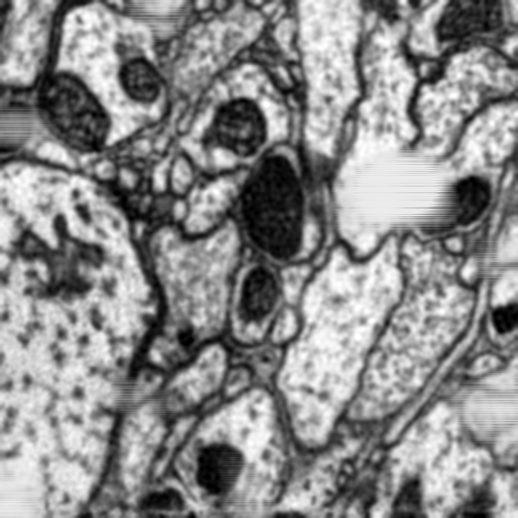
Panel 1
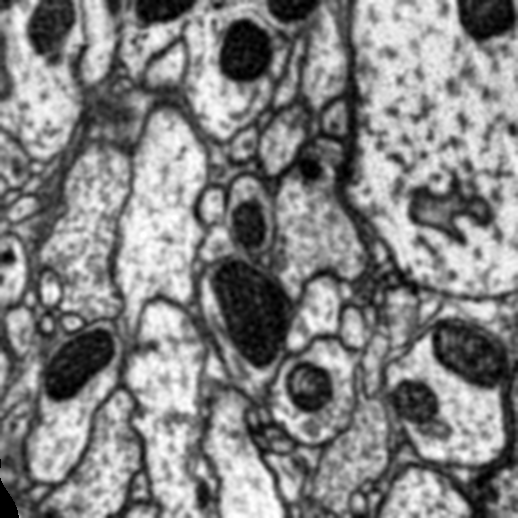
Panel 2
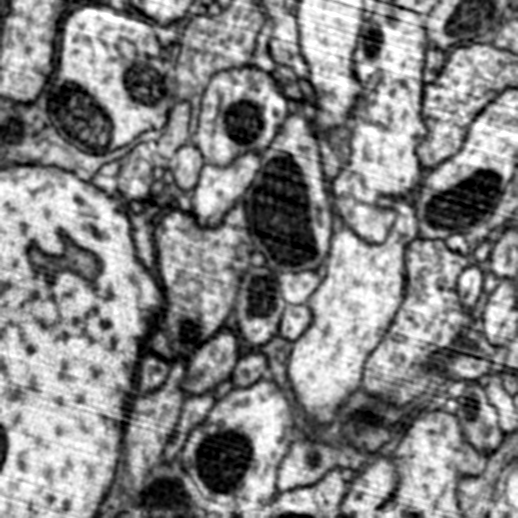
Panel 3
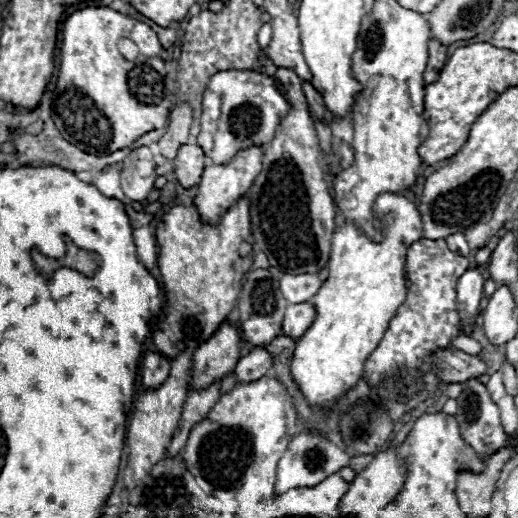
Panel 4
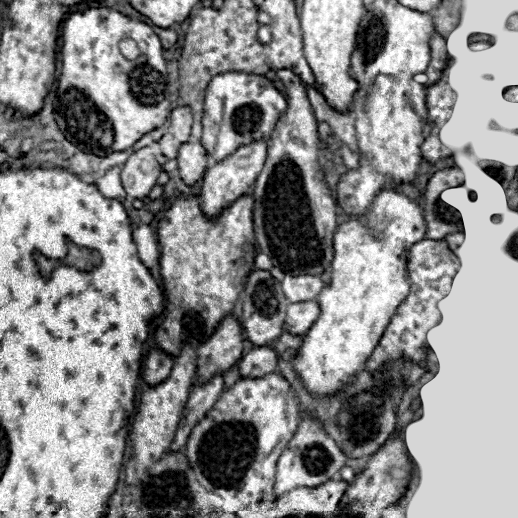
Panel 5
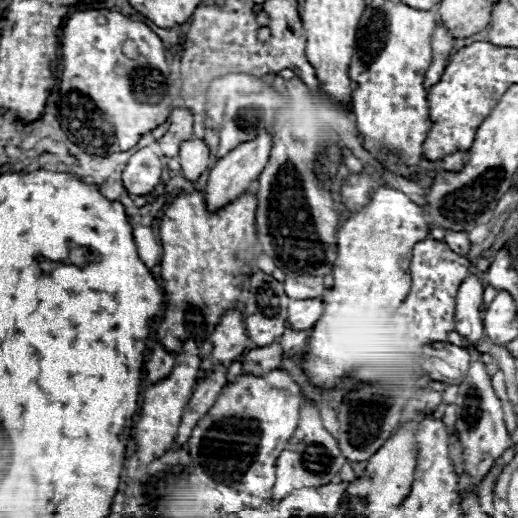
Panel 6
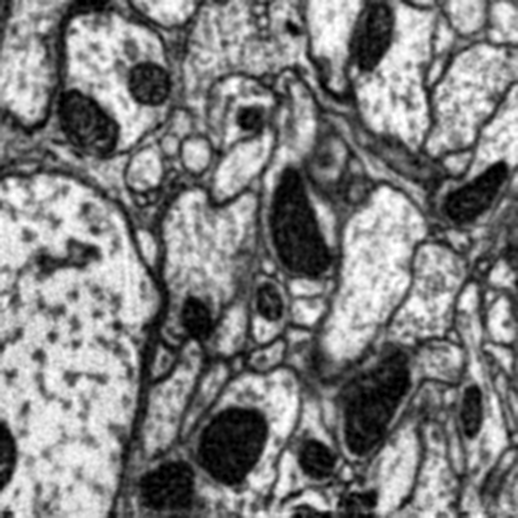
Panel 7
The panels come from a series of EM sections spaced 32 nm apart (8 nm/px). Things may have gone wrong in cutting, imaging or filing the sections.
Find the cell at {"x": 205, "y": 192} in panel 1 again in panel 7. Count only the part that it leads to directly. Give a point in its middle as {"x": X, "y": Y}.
{"x": 246, "y": 162}

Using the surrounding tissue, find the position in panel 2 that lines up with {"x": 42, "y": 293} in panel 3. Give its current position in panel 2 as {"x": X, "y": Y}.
{"x": 461, "y": 173}

